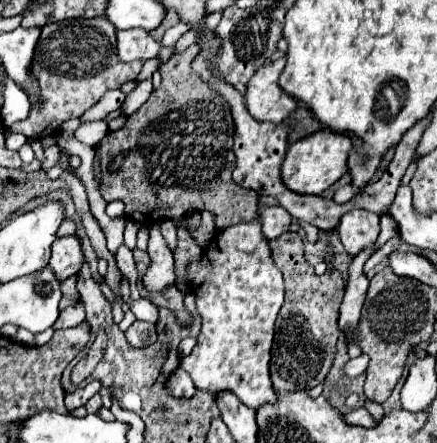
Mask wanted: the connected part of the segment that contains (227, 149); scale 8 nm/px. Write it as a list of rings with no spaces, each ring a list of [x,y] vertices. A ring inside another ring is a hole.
[[[194,43],[162,65],[158,69],[162,75],[160,87],[138,111],[126,117],[126,125],[120,131],[108,133],[96,147],[87,146],[76,138],[56,141],[58,147],[77,148],[85,152],[83,163],[76,171],[77,177],[88,191],[90,211],[96,215],[94,219],[106,233],[112,255],[118,245],[122,245],[122,233],[128,219],[110,219],[105,212],[105,201],[122,201],[128,209],[128,217],[138,223],[154,223],[152,219],[180,219],[190,211],[212,211],[216,231],[222,231],[236,223],[254,221],[256,217],[258,195],[232,181],[234,123],[230,105],[190,67],[198,47],[200,45]],[[95,151],[96,157],[100,157],[102,169],[100,192],[93,173]]]

